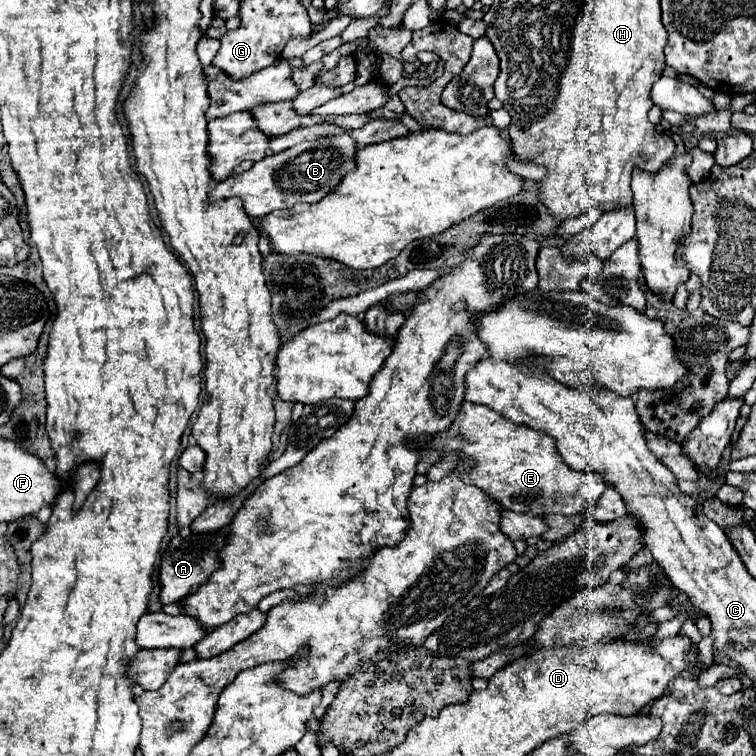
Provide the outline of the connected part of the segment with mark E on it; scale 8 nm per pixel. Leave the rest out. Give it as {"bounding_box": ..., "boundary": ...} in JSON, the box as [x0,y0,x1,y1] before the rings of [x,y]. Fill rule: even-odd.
{"bounding_box":[426,402,608,516],"boundary":[[[462,402],[458,420],[450,430],[426,440],[426,446],[442,446],[440,456],[448,450],[458,450],[464,458],[474,460],[476,468],[464,474],[464,482],[488,492],[502,508],[528,516],[586,514],[608,488],[602,474],[572,470],[558,454],[552,436],[514,424],[484,404]]]}

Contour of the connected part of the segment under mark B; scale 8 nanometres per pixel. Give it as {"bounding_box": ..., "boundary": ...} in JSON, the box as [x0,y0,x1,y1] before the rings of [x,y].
{"bounding_box":[210,134,356,216],"boundary":[[[334,134],[334,136],[318,136],[314,140],[304,140],[284,152],[270,154],[248,172],[232,174],[226,180],[220,180],[210,190],[210,200],[232,198],[238,196],[244,202],[244,210],[248,216],[266,216],[272,210],[290,208],[298,202],[314,204],[322,200],[328,192],[336,190],[342,178],[356,170],[356,140],[350,134]]]}

